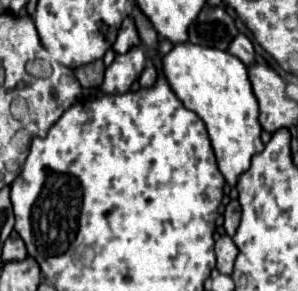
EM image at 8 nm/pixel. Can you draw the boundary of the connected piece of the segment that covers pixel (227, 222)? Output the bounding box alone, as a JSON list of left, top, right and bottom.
[224,200,240,236]

